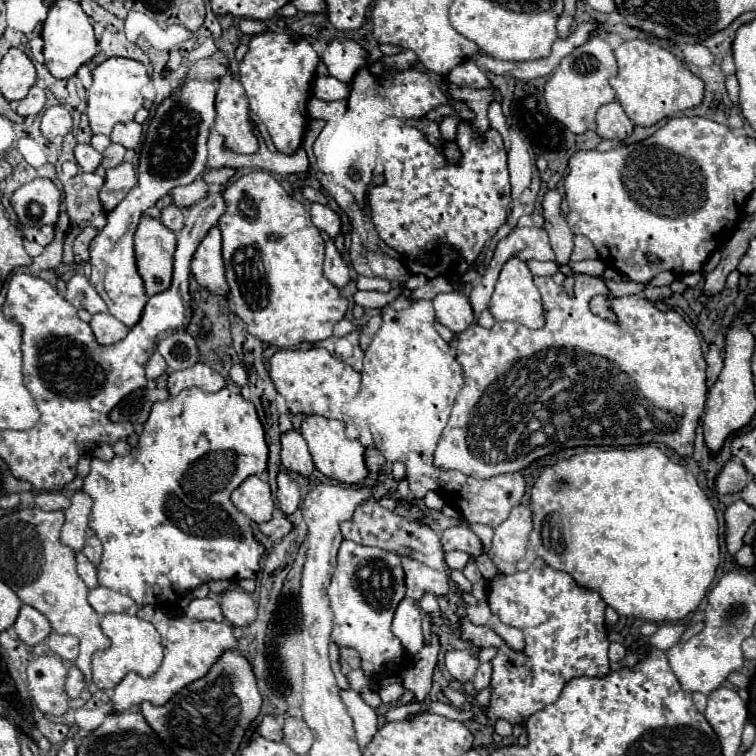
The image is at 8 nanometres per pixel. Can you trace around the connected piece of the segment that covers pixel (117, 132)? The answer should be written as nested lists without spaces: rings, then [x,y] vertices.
[[[137,122],[117,124],[111,132],[111,142],[117,142],[129,150],[138,150],[141,145],[142,125]]]

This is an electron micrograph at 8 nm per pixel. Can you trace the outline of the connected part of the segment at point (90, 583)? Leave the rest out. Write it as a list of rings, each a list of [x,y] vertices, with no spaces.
[[[79,552],[77,554],[77,572],[79,572],[79,578],[87,584],[87,588],[97,588],[97,570],[95,566]]]

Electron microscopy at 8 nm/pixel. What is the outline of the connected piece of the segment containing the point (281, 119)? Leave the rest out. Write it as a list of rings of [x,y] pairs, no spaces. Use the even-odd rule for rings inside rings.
[[[263,32],[253,36],[249,52],[239,66],[239,80],[249,98],[251,112],[267,126],[269,136],[281,154],[295,154],[301,146],[305,124],[309,120],[305,104],[311,96],[317,62],[319,54],[305,38],[301,42],[291,42],[289,34]]]

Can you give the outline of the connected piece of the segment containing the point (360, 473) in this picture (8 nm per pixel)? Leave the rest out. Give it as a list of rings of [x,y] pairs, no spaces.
[[[309,414],[303,418],[299,432],[305,438],[305,442],[309,444],[315,468],[323,476],[343,482],[343,484],[361,484],[369,476],[369,470],[365,464],[365,446],[359,440],[347,438],[345,424],[341,420],[331,420],[319,414]]]

